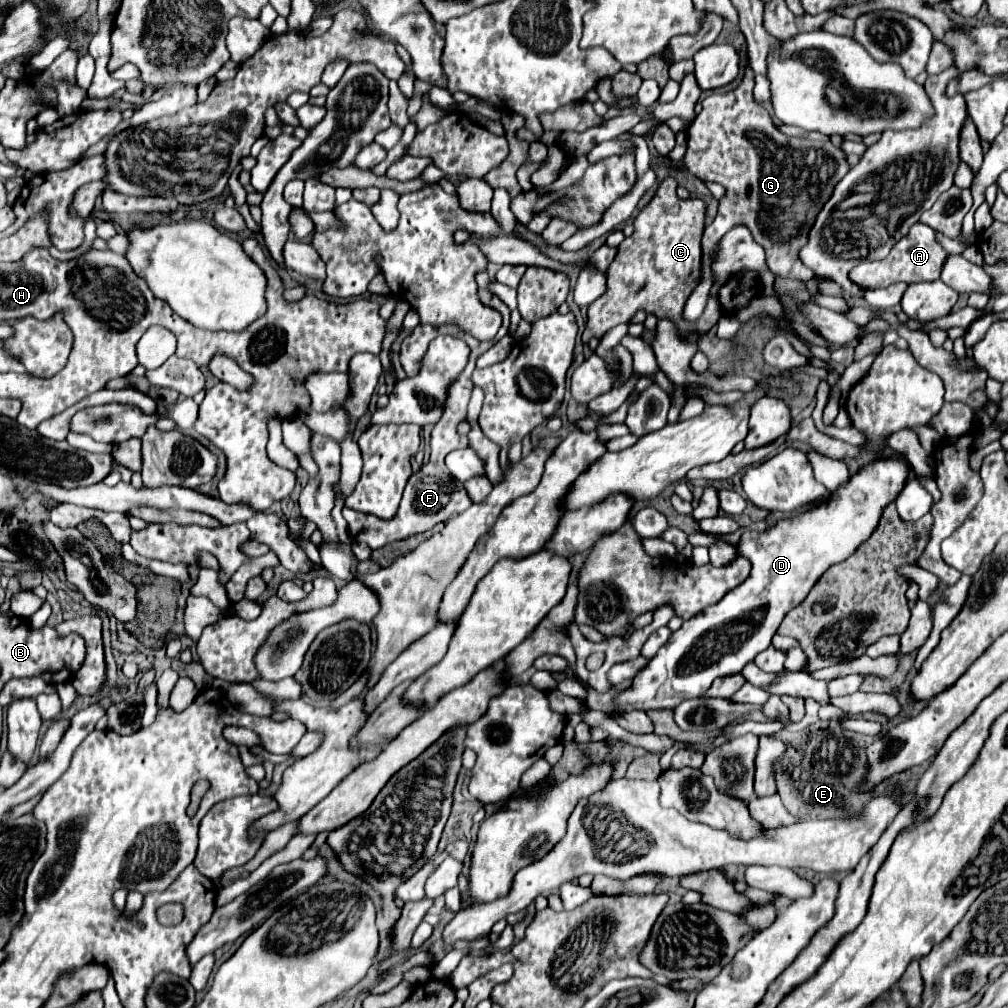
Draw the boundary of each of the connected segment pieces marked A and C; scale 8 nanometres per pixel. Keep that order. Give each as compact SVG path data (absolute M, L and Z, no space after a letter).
M915 223L907 237L903 237L883 261L863 261L855 269L851 269L849 279L861 289L879 289L889 287L893 283L919 283L919 281L937 281L947 259L947 251L937 243L935 231L923 223Z
M665 177L653 199L635 217L633 235L617 247L617 255L607 269L607 293L587 309L583 343L589 343L591 337L603 337L619 323L627 323L639 309L643 309L647 315L653 313L659 321L669 319L681 337L687 333L697 333L701 337L709 333L719 321L719 301L711 295L703 315L697 321L689 323L683 317L685 301L701 281L701 235L705 229L705 201L679 199L675 189L677 181L673 177Z

